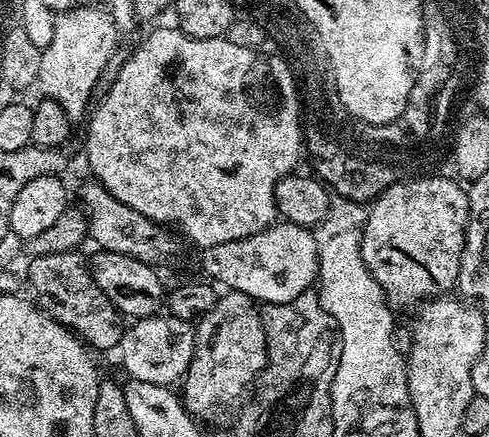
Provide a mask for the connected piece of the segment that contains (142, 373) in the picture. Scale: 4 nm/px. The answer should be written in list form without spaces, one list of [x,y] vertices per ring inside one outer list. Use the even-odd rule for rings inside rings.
[[[172,313],[148,315],[146,319],[134,318],[133,323],[121,333],[119,352],[125,375],[130,379],[147,381],[154,385],[168,387],[184,376],[191,365],[195,349],[195,327],[188,319],[180,319]]]

